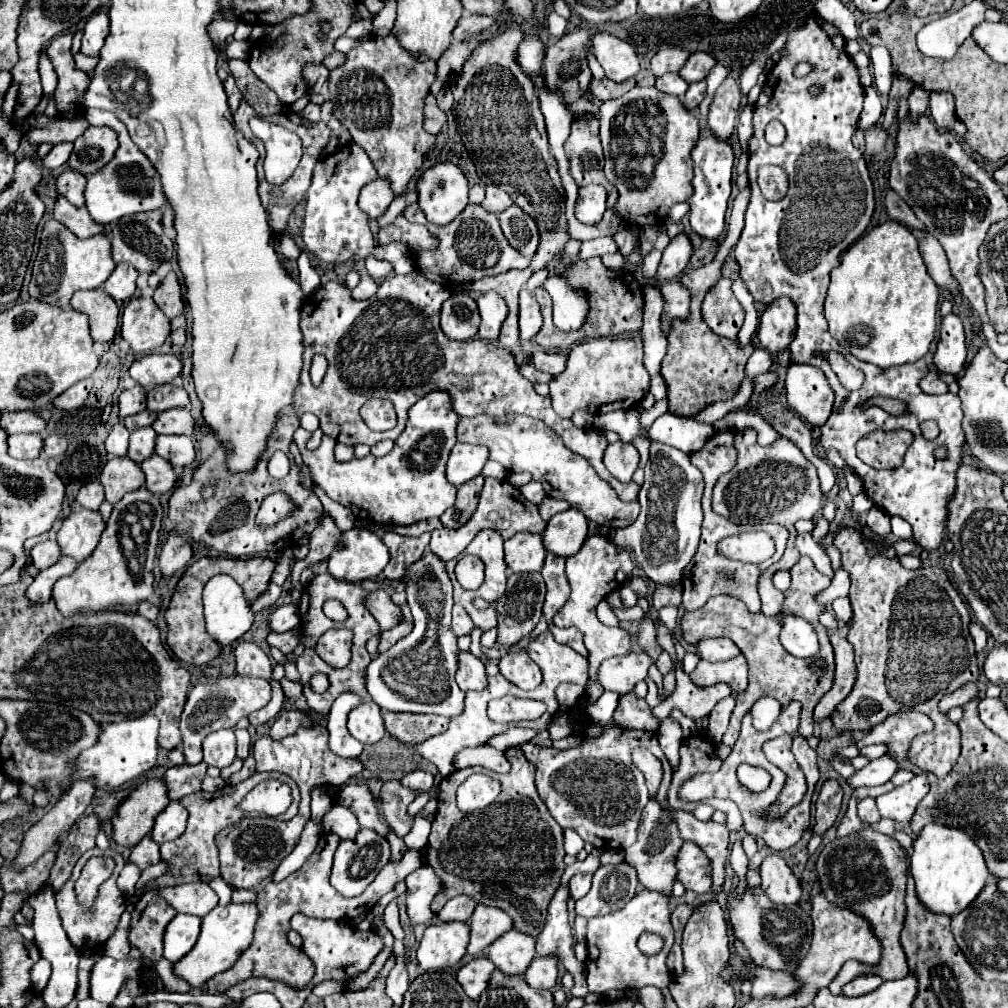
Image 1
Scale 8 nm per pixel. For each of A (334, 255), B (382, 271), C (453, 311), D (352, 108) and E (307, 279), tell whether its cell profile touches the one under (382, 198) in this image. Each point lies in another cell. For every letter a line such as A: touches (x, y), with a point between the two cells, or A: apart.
A: touches (359, 196)
B: apart
C: apart
D: touches (388, 184)
E: apart

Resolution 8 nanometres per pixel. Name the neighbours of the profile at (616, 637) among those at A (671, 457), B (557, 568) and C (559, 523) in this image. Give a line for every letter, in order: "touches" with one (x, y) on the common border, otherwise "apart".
A: touches (623, 549)
B: touches (569, 587)
C: touches (580, 549)

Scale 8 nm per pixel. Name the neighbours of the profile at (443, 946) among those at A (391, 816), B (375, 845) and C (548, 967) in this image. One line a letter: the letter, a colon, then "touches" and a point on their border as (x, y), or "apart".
A: apart
B: apart
C: apart

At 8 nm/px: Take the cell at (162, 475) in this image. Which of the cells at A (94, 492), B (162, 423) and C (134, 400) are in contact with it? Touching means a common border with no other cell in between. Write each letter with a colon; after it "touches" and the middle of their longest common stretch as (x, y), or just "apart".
A: apart
B: apart
C: apart

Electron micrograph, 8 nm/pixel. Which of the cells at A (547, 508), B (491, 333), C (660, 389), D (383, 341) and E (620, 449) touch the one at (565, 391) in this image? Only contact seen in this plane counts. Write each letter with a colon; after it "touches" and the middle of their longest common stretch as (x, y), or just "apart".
A: apart
B: apart
C: touches (649, 384)
D: touches (555, 410)
E: apart

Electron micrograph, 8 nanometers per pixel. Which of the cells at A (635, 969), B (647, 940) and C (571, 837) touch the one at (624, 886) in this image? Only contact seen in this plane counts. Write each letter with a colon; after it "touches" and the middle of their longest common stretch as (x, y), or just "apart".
A: touches (616, 909)
B: apart
C: apart

